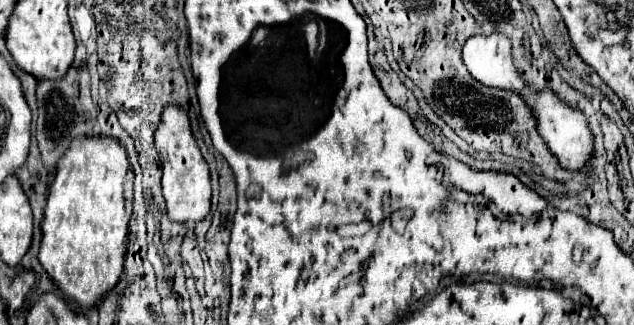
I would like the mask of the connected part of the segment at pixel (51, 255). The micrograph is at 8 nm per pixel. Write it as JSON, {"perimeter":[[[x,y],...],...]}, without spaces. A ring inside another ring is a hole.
{"perimeter":[[[84,137],[74,141],[58,169],[54,181],[48,187],[48,201],[42,221],[42,243],[40,243],[40,263],[50,275],[50,279],[60,287],[60,291],[74,299],[80,307],[96,307],[102,297],[118,283],[124,267],[126,255],[126,235],[128,221],[132,215],[132,181],[134,171],[126,157],[124,147],[116,139],[108,137]]]}

